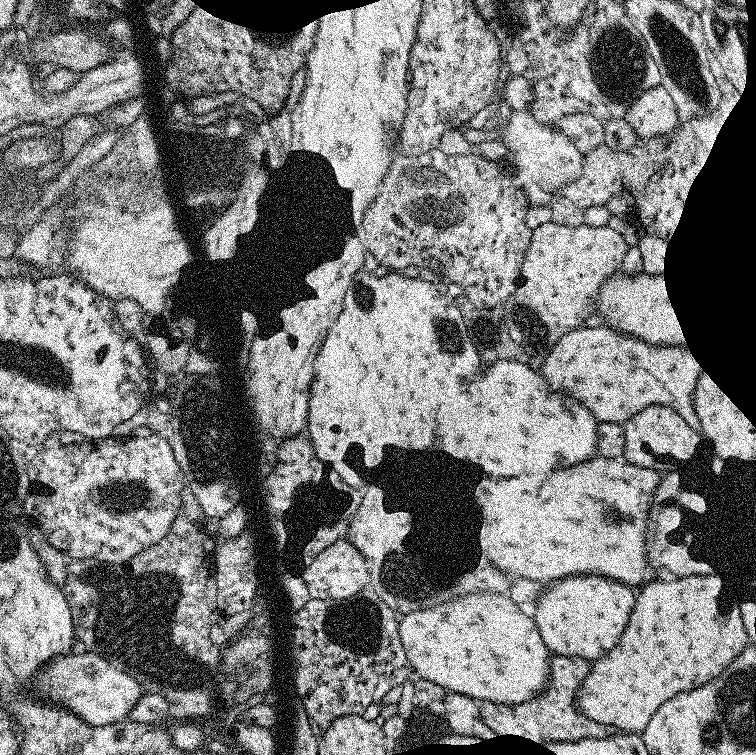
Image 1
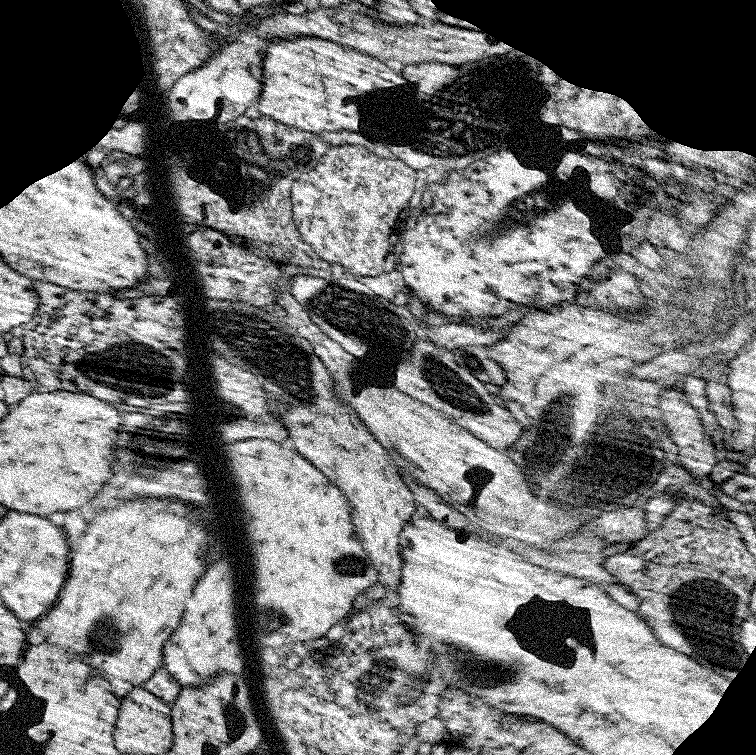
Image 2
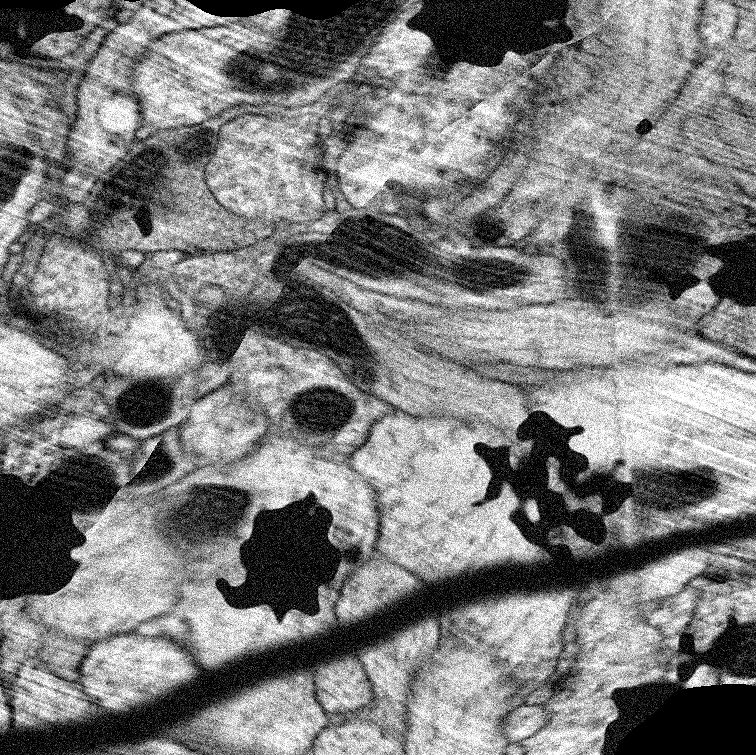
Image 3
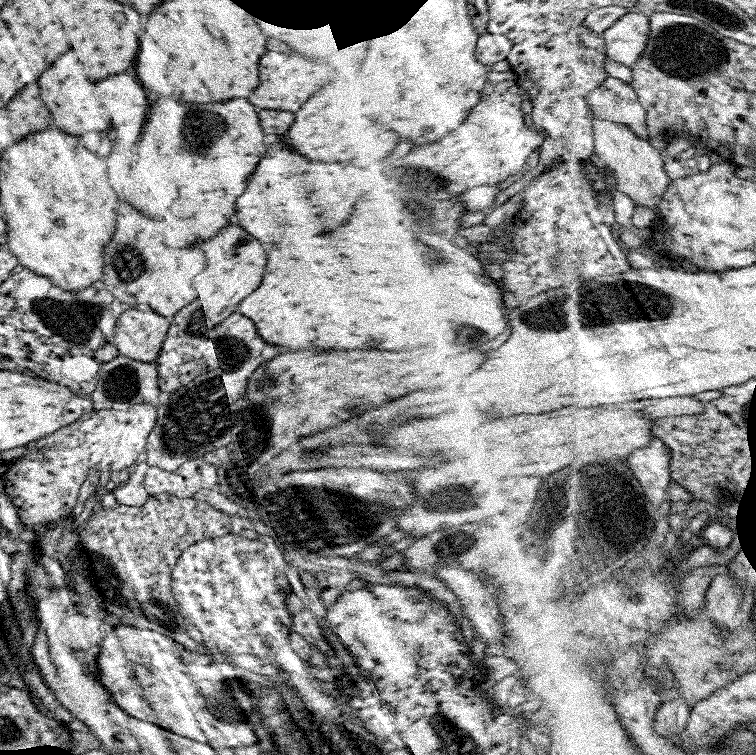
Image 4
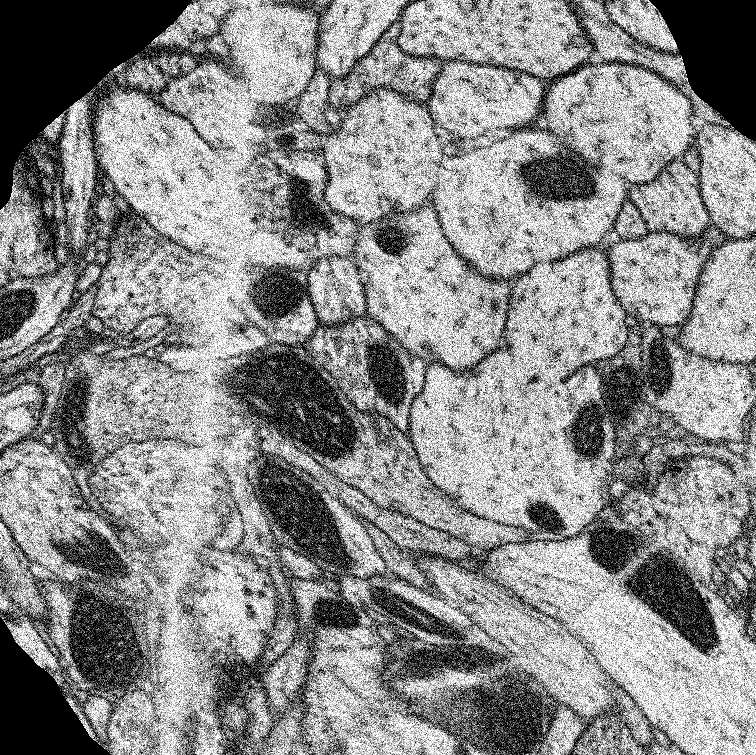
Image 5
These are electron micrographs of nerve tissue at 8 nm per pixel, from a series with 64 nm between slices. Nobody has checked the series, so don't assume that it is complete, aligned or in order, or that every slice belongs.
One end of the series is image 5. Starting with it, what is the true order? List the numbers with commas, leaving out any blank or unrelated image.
5, 4, 3, 2, 1

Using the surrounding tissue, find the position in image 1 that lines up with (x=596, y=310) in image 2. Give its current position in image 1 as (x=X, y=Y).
(x=57, y=259)

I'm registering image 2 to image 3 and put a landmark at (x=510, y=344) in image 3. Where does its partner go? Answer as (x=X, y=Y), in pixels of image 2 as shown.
(x=436, y=459)

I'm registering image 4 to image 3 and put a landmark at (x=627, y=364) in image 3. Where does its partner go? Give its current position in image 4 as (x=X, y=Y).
(x=586, y=406)

